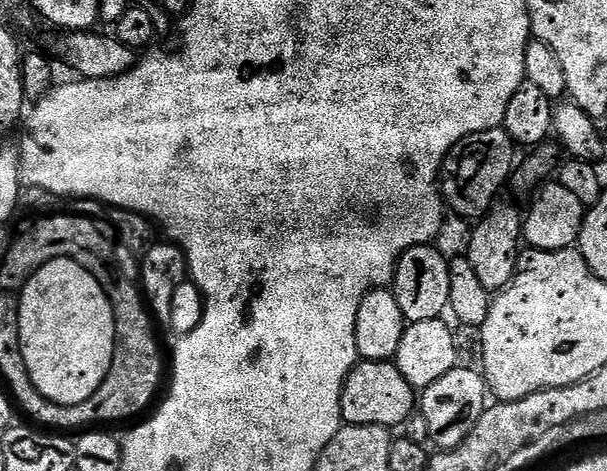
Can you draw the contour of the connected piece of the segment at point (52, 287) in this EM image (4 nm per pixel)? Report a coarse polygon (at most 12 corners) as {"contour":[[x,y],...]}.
{"contour":[[60,257],[19,300],[39,395],[91,399],[117,346],[110,294]]}

